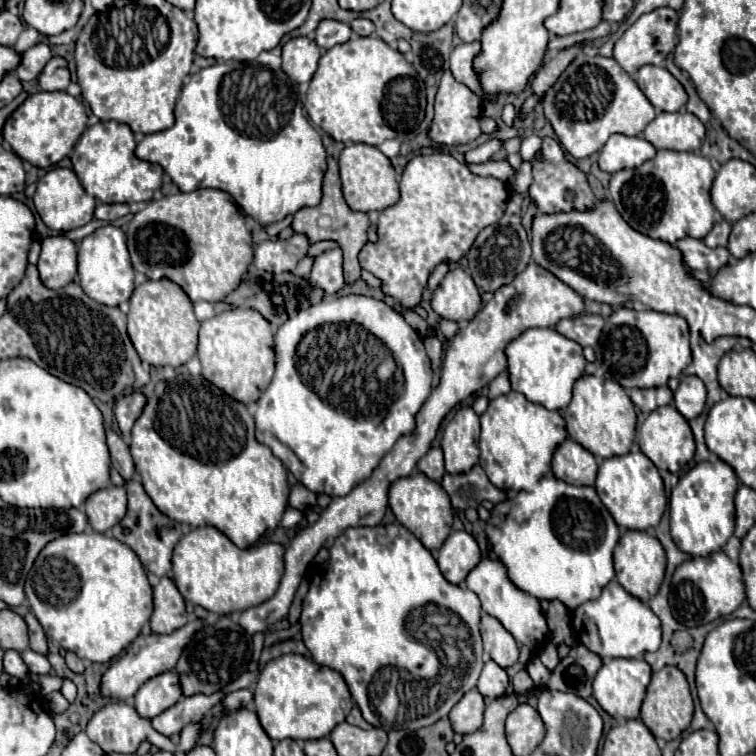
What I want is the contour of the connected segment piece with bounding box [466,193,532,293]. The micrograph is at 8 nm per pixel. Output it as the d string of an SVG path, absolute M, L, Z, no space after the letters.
M512 193L504 217L496 225L482 229L480 235L476 237L472 249L466 253L468 271L474 279L474 283L478 285L478 289L484 293L494 293L496 289L512 283L516 279L516 275L522 273L530 261L532 251L530 251L530 241L528 241L526 229L522 227L520 203L522 203L522 197Z

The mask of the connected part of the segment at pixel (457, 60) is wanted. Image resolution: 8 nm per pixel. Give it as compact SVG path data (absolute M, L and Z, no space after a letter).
M474 41L474 43L460 43L454 51L452 51L452 57L450 57L450 69L452 69L452 75L456 81L464 83L468 89L472 89L472 93L476 93L480 99L484 101L492 101L492 103L498 103L500 99L486 93L480 85L480 75L476 73L474 69L474 59L478 57L480 53L480 43Z

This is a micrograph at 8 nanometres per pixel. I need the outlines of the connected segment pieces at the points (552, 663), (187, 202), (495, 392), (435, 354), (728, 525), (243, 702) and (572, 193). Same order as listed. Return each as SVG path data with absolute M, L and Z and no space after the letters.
M552 643L543 646L538 653L538 657L550 671L553 671L560 661L557 647Z
M198 189L192 193L176 193L156 201L148 201L142 211L138 211L126 229L128 251L132 257L132 267L144 273L148 279L170 279L180 285L192 301L222 301L230 291L234 291L252 263L252 239L244 227L244 213L232 201L232 197L218 189Z
M502 371L492 383L490 383L490 387L488 387L488 401L492 401L492 399L496 399L498 395L504 395L504 393L508 393L510 391L510 381L508 381L508 373L506 371Z
M425 337L424 346L428 357L432 359L434 369L440 365L440 357L442 357L442 343L438 341L437 337Z
M720 459L702 461L680 477L669 498L669 515L672 539L684 553L706 557L722 549L734 531L736 489L738 477L734 469Z
M249 689L230 692L222 699L222 704L225 709L230 711L235 711L242 707L251 707L253 705L253 693Z
M550 137L542 139L542 155L532 161L532 177L530 199L534 201L538 213L564 213L568 209L592 209L592 205L596 205L596 195L586 173L570 163L564 157L562 147Z

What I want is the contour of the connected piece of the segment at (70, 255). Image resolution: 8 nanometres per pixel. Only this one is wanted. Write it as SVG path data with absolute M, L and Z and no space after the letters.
M66 237L42 239L42 251L38 259L40 281L48 289L62 289L76 279L76 247Z

